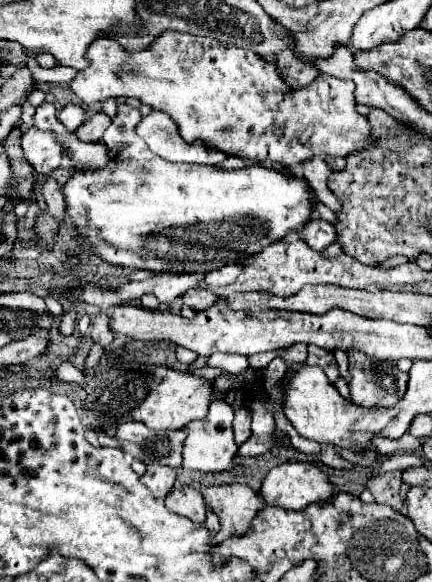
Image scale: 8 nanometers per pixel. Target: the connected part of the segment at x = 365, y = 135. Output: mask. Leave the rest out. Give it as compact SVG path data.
M166 30L152 42L148 50L134 54L124 50L114 38L98 38L88 48L86 58L92 64L80 70L72 80L72 90L82 102L96 104L116 96L140 98L142 104L150 104L152 108L170 114L186 142L204 140L226 154L238 154L254 162L272 160L296 170L298 164L314 156L346 158L346 154L368 150L368 146L376 144L368 118L356 112L352 82L338 80L328 74L318 74L316 80L312 80L308 86L292 90L292 86L280 76L274 62L264 60L252 50L216 42L216 38Z

